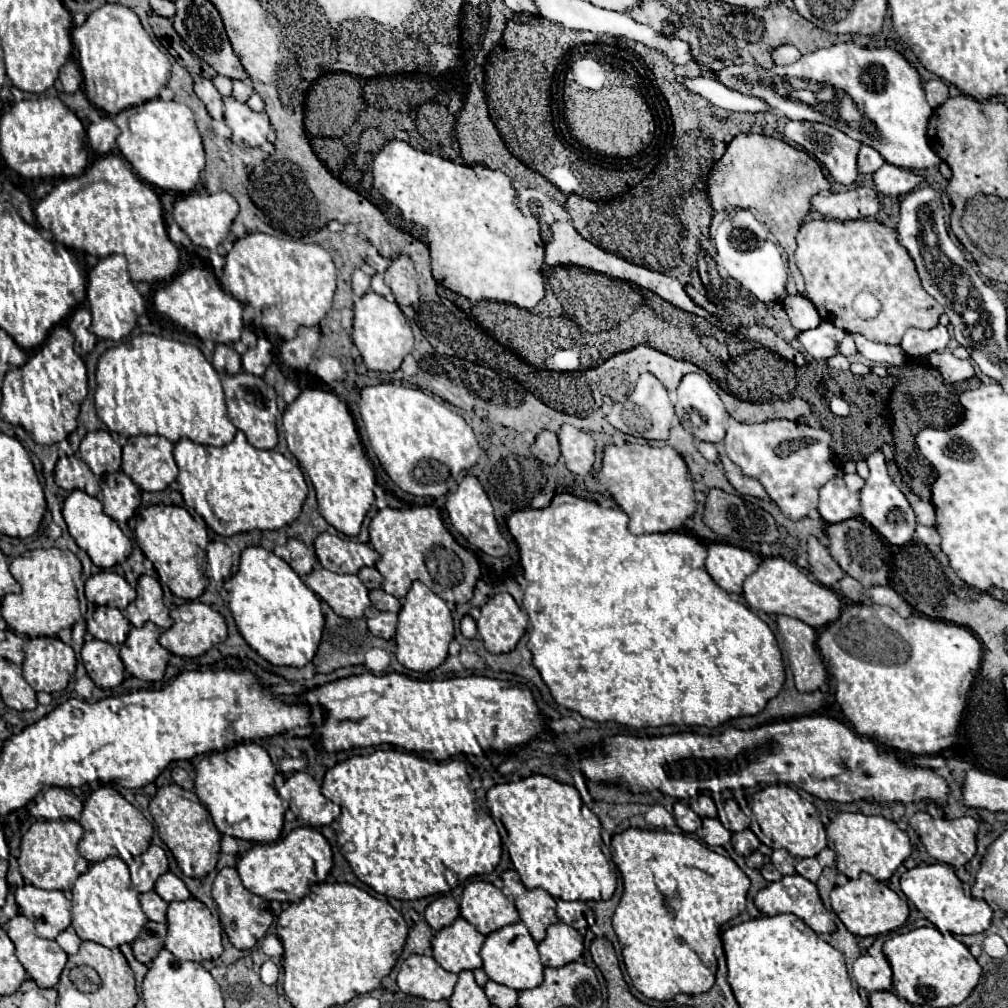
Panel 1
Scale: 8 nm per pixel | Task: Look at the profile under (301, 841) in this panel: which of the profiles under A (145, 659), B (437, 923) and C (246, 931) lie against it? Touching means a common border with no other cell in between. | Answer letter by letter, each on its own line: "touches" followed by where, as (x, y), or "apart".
A: apart
B: apart
C: touches (247, 888)

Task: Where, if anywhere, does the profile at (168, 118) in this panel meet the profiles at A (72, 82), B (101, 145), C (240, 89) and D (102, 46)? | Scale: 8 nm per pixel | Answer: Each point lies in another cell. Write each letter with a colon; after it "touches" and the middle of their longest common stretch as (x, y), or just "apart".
A: apart
B: touches (119, 131)
C: apart
D: touches (135, 105)

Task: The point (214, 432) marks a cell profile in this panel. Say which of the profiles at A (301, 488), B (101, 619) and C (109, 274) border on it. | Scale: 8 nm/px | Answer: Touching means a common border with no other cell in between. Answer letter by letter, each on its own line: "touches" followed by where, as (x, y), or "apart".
A: touches (207, 444)
B: apart
C: touches (123, 340)

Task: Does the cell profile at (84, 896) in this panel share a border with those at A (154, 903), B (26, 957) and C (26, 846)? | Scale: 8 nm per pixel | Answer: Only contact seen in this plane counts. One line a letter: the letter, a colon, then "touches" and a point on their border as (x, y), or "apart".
A: touches (142, 908)
B: touches (75, 933)
C: touches (79, 876)

